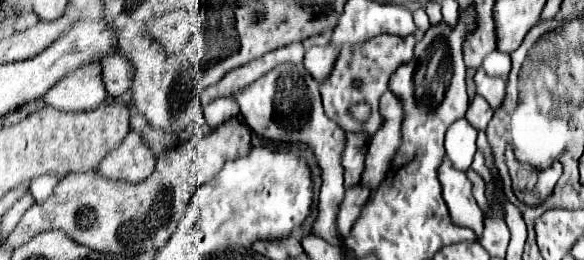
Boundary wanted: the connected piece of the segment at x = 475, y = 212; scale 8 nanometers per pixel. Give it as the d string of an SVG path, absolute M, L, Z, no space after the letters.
M444 158L444 164L440 166L440 184L452 222L456 226L470 228L480 240L484 228L484 214L472 196L472 184L466 178L466 172L454 170L452 164L448 164L448 160Z

